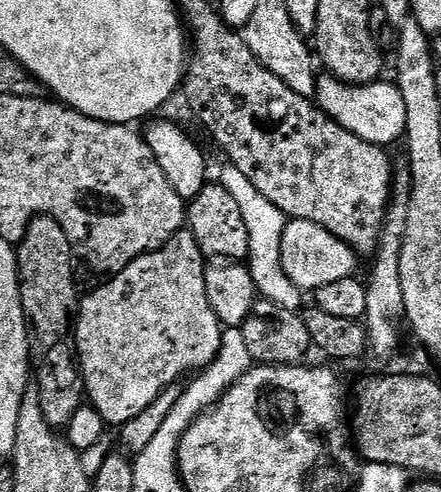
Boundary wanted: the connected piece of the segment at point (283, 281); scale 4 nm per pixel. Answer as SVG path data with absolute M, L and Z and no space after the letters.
M229 165L223 167L222 176L220 176L221 185L224 189L228 189L228 193L232 193L236 205L240 205L244 225L248 225L249 251L246 264L252 273L255 290L267 302L280 305L281 308L289 311L299 312L304 305L303 292L292 284L283 269L282 238L288 222L286 215L280 209L276 209L276 205L272 205L272 201L268 201L268 197L264 197L264 193L260 193L260 189L256 189L256 185L252 185L252 181L248 181L248 177L240 173L240 169Z

